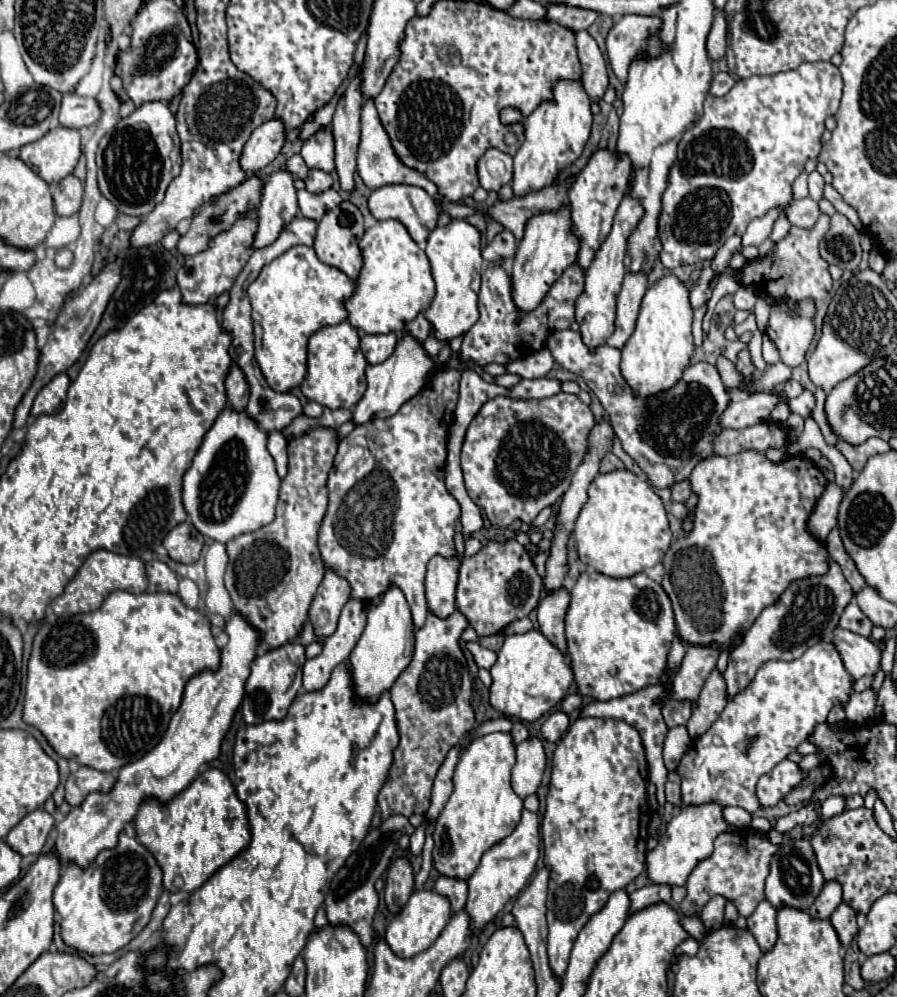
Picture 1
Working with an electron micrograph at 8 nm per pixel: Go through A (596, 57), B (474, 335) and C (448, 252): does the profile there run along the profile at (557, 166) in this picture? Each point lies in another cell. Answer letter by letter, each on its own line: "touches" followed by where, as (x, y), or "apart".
A: touches (585, 90)
B: apart
C: apart

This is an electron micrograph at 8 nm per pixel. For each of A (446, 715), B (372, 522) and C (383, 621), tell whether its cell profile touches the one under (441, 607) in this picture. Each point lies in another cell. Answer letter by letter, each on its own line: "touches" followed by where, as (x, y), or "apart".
A: touches (441, 616)
B: touches (425, 573)
C: apart

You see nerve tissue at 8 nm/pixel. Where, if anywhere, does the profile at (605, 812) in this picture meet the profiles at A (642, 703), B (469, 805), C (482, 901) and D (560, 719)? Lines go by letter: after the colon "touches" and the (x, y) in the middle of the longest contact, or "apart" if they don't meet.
A: touches (632, 727)
B: apart
C: touches (540, 834)
D: touches (566, 730)

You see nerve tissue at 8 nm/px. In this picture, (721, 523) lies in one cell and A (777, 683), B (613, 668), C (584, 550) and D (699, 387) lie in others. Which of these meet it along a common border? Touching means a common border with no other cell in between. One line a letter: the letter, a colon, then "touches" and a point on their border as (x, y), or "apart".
A: apart
B: touches (671, 606)
C: touches (667, 551)
D: touches (697, 464)

